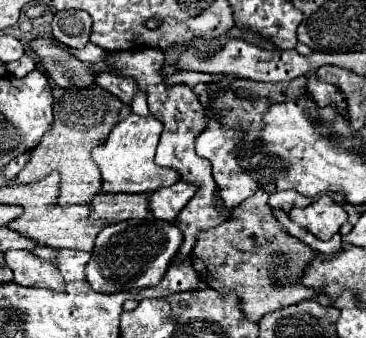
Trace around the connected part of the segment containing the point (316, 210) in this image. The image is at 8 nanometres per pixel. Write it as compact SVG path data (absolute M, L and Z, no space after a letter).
M320 196L306 208L294 208L288 216L320 240L330 240L348 220L346 210L328 196Z

